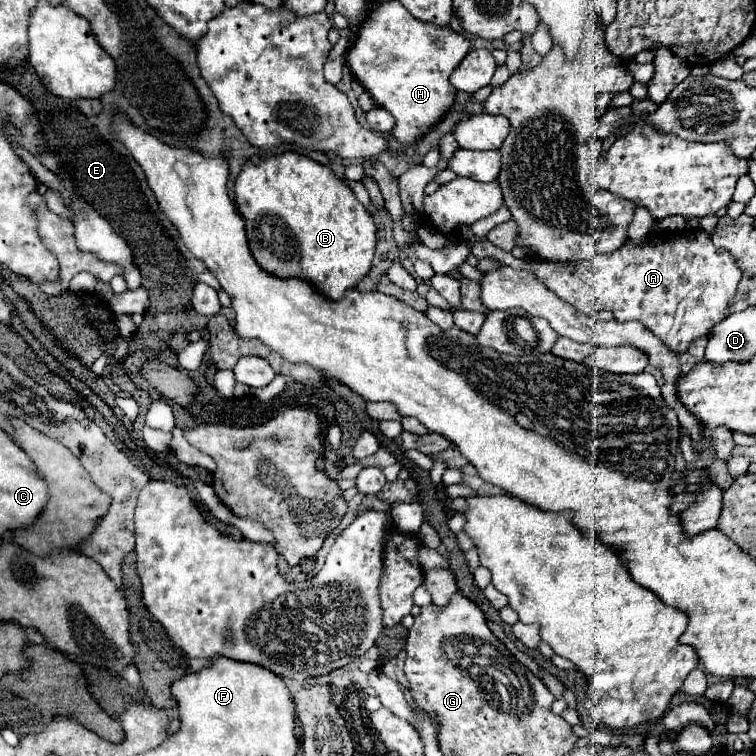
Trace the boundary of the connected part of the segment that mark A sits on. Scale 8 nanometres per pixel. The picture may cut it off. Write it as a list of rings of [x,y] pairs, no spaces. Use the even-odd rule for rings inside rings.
[[[703,230],[647,236],[643,246],[627,240],[619,250],[577,262],[575,268],[545,260],[529,260],[529,264],[549,290],[583,314],[609,310],[617,322],[639,320],[677,354],[687,352],[693,338],[707,336],[729,314],[729,298],[741,278],[733,256],[713,246]]]

